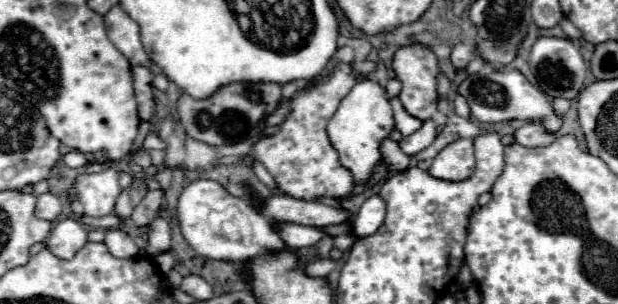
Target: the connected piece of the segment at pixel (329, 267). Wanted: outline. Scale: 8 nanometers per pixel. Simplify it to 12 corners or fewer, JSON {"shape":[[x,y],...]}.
{"shape":[[313,261],[305,267],[307,277],[327,277],[335,263]]}

